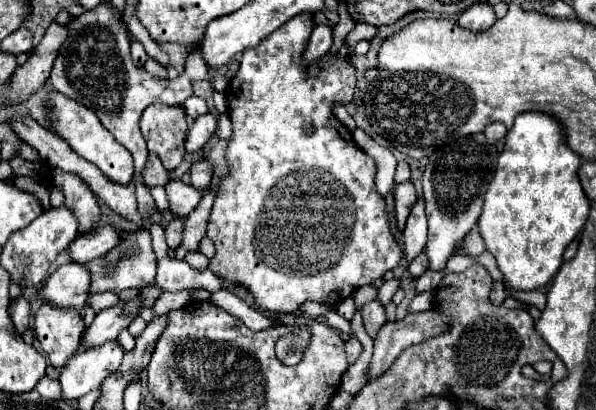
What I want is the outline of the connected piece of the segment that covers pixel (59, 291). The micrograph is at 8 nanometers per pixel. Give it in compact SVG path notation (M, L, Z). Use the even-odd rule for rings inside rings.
M70 262L58 268L36 294L48 304L56 304L60 308L82 308L88 302L90 276L82 264Z

